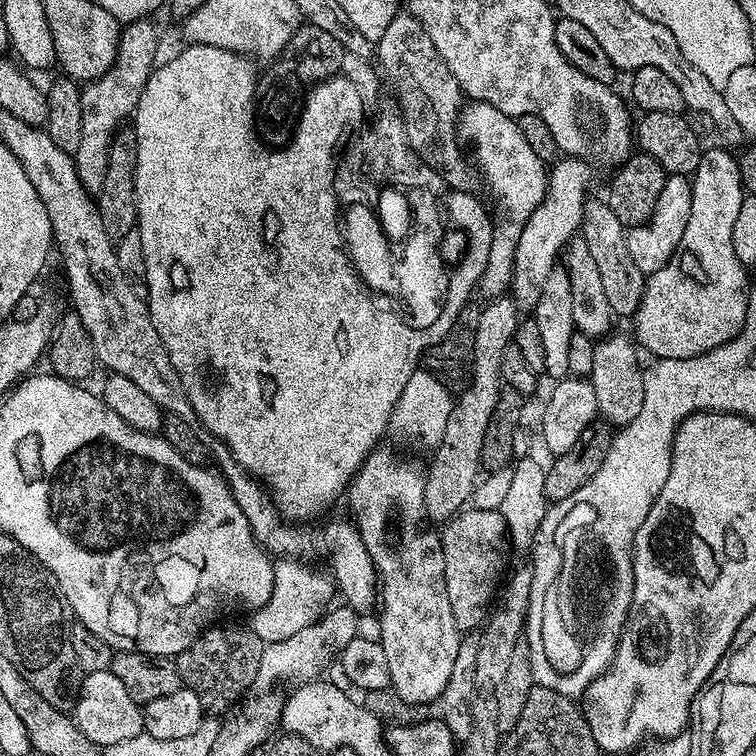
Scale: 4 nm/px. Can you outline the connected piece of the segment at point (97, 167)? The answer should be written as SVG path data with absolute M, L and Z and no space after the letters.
M145 18L125 23L120 30L116 64L110 66L110 70L106 70L106 74L102 74L97 80L87 81L80 93L82 138L78 141L74 159L78 178L89 194L98 194L102 190L102 182L106 182L112 138L127 121L124 119L136 112L142 90L146 90L146 82L151 78L152 69L157 63L156 47L160 40L156 37L156 28L151 22L151 19Z

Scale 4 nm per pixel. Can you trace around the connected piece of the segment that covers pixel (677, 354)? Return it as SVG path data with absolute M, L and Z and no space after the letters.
M705 147L701 151L700 161L691 181L693 193L724 192L724 204L693 203L690 238L685 239L684 243L676 249L676 254L669 264L647 277L642 302L634 317L634 323L636 323L635 343L643 351L645 348L646 351L653 352L653 357L656 360L681 360L706 354L718 346L730 343L743 330L746 322L746 310L750 295L750 289L748 289L748 274L750 272L738 260L733 247L734 221L738 217L738 210L746 193L740 178L737 157L731 156L728 153L731 151L727 147L719 147Z

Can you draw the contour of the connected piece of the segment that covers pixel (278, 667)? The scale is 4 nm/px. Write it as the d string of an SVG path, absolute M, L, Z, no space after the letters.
M347 606L333 607L323 618L316 621L315 624L305 626L298 630L298 634L293 634L291 638L285 638L283 642L274 642L264 645L262 662L256 675L256 684L261 689L268 690L275 680L288 680L291 676L297 676L297 681L315 681L321 675L325 667L324 647L342 649L349 645L352 639L358 636L361 631L361 617L353 608Z

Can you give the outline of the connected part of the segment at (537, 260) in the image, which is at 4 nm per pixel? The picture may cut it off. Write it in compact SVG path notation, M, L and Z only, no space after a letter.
M560 158L551 165L548 174L548 189L544 201L518 232L516 253L512 259L511 299L524 314L535 313L544 293L550 274L557 267L558 257L567 245L572 232L584 222L584 206L590 199L593 165L587 160Z

